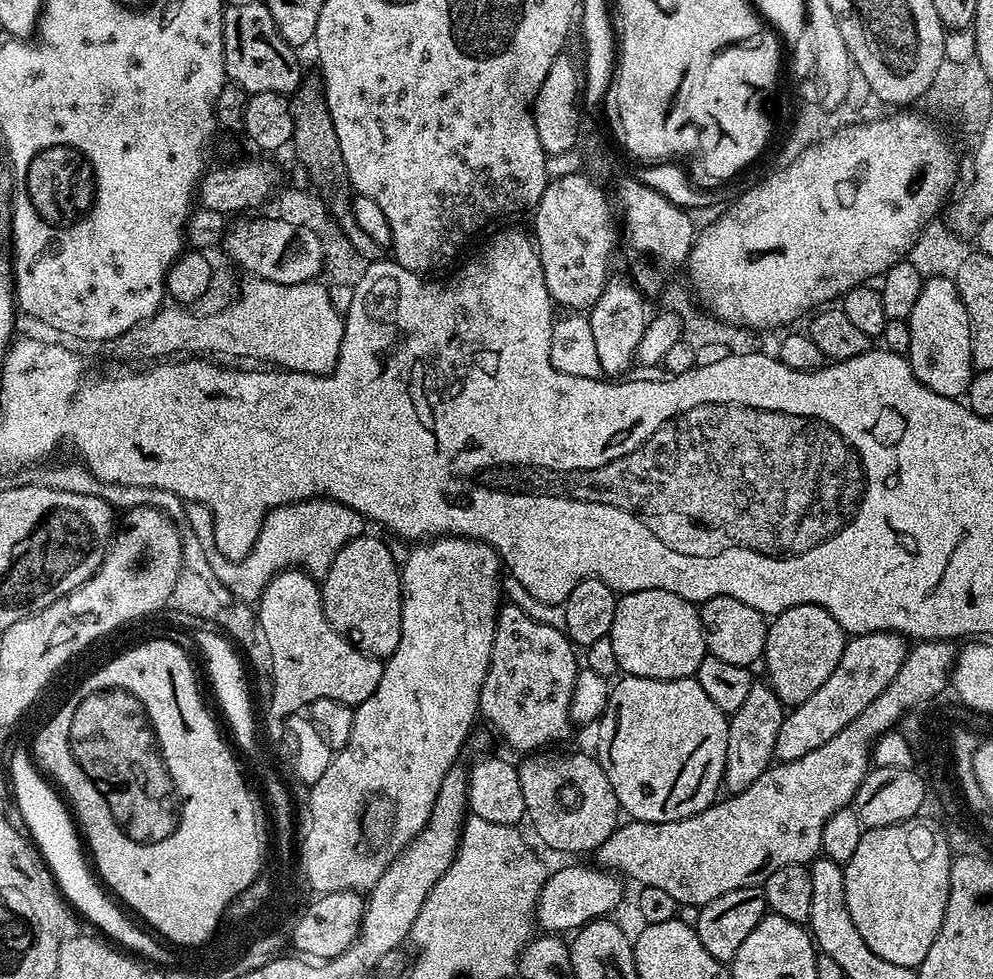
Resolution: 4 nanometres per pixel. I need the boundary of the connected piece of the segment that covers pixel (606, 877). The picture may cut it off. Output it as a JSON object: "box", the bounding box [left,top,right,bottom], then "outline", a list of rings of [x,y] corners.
{"box":[534,864,624,934],"outline":[[[572,864],[569,868],[560,868],[553,871],[544,880],[542,890],[538,894],[538,902],[534,913],[534,920],[540,924],[545,933],[567,934],[589,924],[592,920],[608,918],[612,911],[620,904],[624,896],[621,877],[615,871],[605,870],[599,866],[587,868],[584,864]]]}

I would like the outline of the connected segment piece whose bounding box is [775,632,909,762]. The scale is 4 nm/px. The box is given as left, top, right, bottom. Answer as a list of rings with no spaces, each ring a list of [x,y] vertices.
[[[871,632],[865,636],[851,637],[842,650],[842,658],[838,658],[838,666],[806,702],[795,705],[785,715],[782,726],[778,730],[775,759],[797,760],[810,750],[818,750],[818,746],[830,742],[834,734],[841,732],[890,682],[894,682],[894,674],[902,670],[904,660],[908,656],[909,645],[903,635],[895,632]]]

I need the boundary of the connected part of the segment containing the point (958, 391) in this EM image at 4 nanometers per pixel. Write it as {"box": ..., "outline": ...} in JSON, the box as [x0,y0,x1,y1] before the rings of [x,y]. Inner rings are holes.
{"box":[906,276,972,398],"outline":[[[930,276],[925,279],[922,294],[908,315],[910,350],[906,357],[918,382],[922,382],[934,394],[960,398],[965,395],[972,381],[972,331],[966,314],[966,306],[960,301],[955,279]]]}

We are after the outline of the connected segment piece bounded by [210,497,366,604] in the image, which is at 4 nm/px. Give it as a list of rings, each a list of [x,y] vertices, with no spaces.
[[[312,497],[273,508],[265,516],[255,546],[246,558],[230,561],[219,554],[210,558],[215,581],[234,594],[237,601],[252,604],[259,601],[265,585],[279,572],[301,568],[313,579],[323,579],[342,546],[365,533],[364,524],[365,517],[327,497]]]

